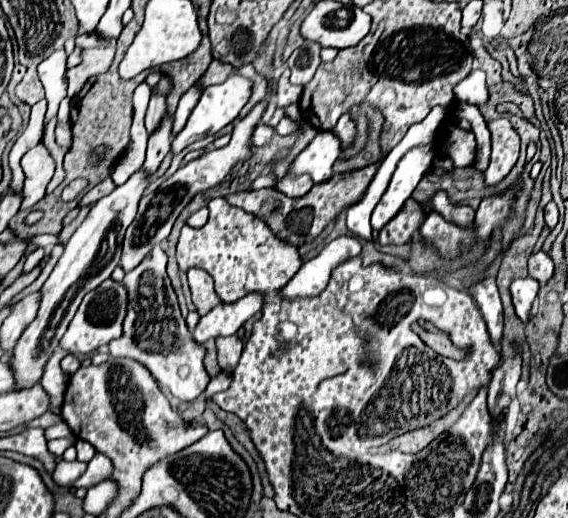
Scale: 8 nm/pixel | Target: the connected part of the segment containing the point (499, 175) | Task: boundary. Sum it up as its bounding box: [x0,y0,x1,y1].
[485,117,519,185]

